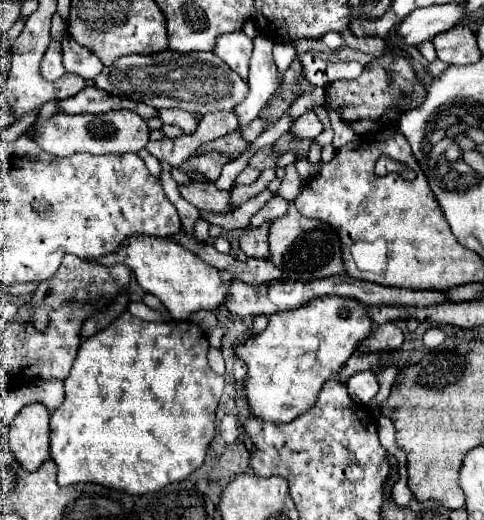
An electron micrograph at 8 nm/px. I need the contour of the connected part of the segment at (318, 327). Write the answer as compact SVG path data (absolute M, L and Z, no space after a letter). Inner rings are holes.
M319 297L295 311L271 315L259 335L233 341L235 355L247 365L245 391L251 413L263 421L289 423L309 411L323 383L339 373L371 329L363 303L345 297Z

